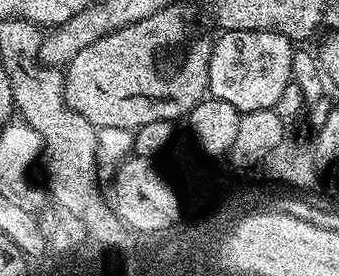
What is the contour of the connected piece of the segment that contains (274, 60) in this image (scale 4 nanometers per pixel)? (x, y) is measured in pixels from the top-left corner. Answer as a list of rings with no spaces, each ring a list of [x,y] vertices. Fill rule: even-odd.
[[[223,32],[220,37],[219,41],[216,39],[211,45],[207,92],[214,99],[233,106],[241,114],[253,110],[274,108],[277,98],[281,98],[281,93],[285,91],[285,86],[292,83],[292,41],[276,32]]]

